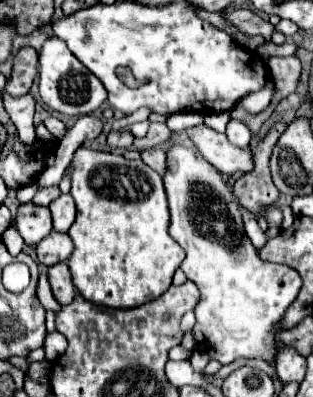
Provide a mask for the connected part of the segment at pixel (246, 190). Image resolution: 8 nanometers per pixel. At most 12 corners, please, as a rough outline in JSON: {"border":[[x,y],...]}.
{"border":[[278,122],[254,152],[254,170],[234,182],[234,196],[250,212],[270,206],[280,192],[268,160],[286,124]]}

